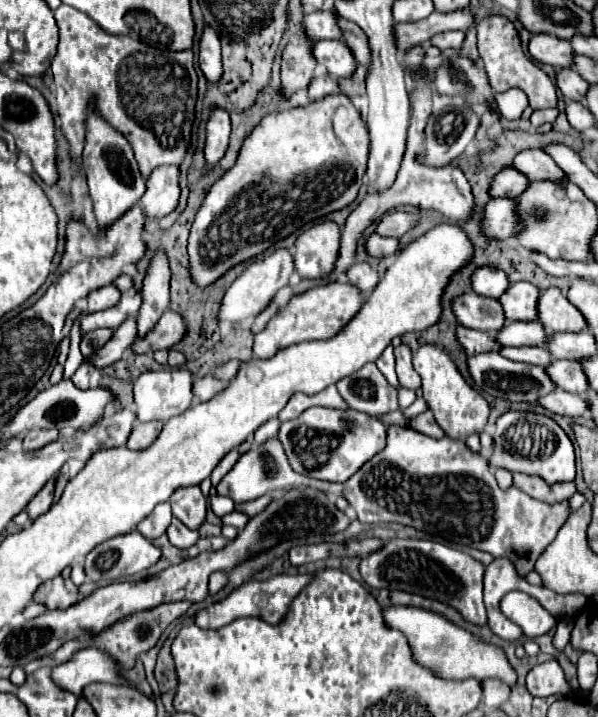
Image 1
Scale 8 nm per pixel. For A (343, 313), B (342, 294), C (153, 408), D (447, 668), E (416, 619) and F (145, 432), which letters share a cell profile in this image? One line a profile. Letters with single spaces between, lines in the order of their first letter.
A B
C
D E
F

